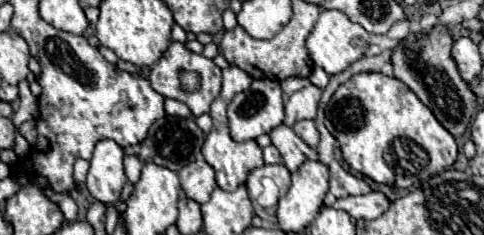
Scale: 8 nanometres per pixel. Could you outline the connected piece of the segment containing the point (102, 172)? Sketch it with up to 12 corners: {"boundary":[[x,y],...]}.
{"boundary":[[114,140],[94,148],[86,178],[100,202],[118,198],[126,184],[122,148]]}

